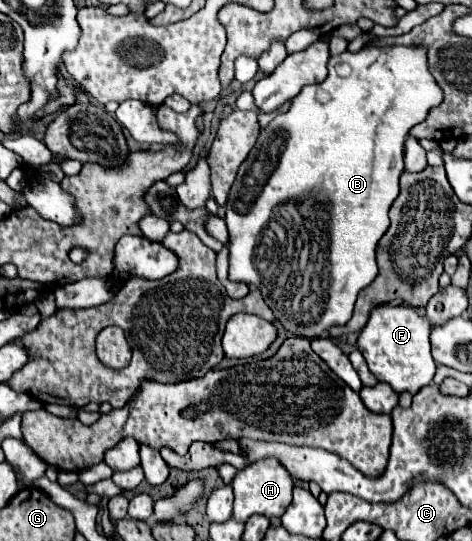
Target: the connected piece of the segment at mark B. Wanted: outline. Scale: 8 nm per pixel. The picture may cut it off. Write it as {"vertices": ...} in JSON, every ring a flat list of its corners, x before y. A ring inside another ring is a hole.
{"vertices":[[387,45,387,47,363,47,357,53,345,51,341,55,335,55,329,59,329,75,319,85,307,85,293,101,287,113,277,115,265,129,261,129,259,139,255,147,251,149,249,157,241,165,237,179,231,187,229,201,227,201,227,229,229,229,229,279,231,281,243,281,247,285,259,287,263,293,265,303,275,313,275,319,281,321,281,325,301,337,323,337,329,327,333,325,345,325,351,319,355,299,361,289,365,289,375,277,377,277,377,263,375,263,375,247,379,239,385,235,389,227,389,207,399,195,399,177,405,171,403,169,403,143,411,127,421,123,427,113,443,103,443,91,435,83,435,77,431,75,427,67,427,49,423,45,417,47,405,47,405,45],[337,65,349,65,349,75,341,77,337,73]]}

